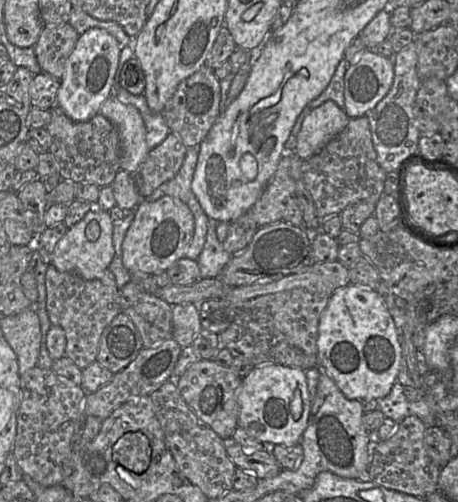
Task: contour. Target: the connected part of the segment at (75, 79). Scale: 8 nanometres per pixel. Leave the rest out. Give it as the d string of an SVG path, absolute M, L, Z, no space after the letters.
M90 28L81 34L67 59L57 93L57 106L73 121L84 122L99 113L102 104L111 96L118 69L120 48L115 37L104 29Z

